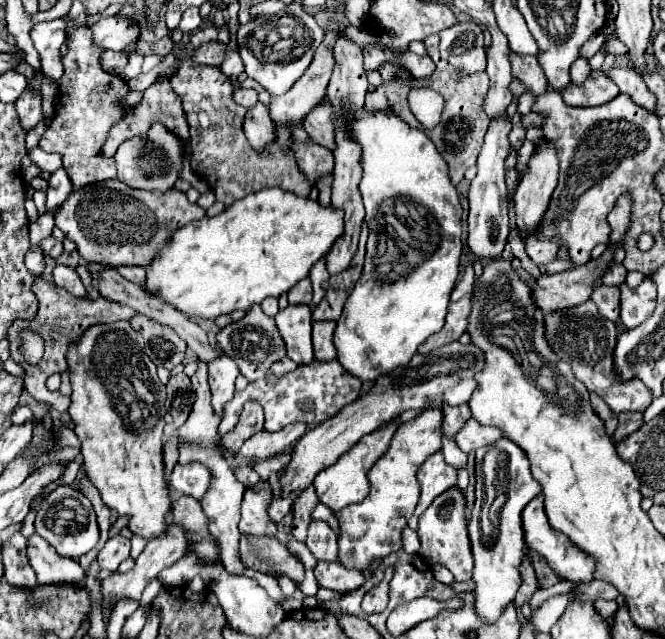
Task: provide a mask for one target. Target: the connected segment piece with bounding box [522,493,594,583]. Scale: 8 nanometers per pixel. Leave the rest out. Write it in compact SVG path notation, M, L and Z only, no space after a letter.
M540 493L538 497L534 497L522 511L522 527L524 527L524 539L526 539L526 545L534 551L538 551L542 557L546 557L548 565L562 577L562 579L568 579L568 581L576 581L576 583L588 583L592 581L592 571L594 571L594 561L584 553L580 551L578 547L574 547L570 543L568 537L564 537L562 533L554 531L548 523L548 517L544 513L544 495Z

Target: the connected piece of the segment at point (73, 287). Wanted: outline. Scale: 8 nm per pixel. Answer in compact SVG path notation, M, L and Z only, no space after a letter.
M56 265L54 271L52 271L52 277L54 277L54 283L62 289L66 289L68 293L76 295L76 297L84 297L86 295L86 289L78 277L78 273L68 267L68 265Z

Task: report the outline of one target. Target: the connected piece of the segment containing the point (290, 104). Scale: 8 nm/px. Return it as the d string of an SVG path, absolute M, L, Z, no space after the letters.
M326 31L324 41L314 53L312 63L304 71L304 75L288 89L288 93L274 97L272 101L272 117L274 121L302 121L302 117L314 109L326 97L328 79L336 65L332 57L332 41L336 41L336 31Z

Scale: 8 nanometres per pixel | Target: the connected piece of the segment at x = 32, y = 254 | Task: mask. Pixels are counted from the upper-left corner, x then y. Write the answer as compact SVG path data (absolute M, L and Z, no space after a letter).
M32 245L26 253L26 269L32 273L34 279L38 279L44 271L44 253L40 253L38 245Z

